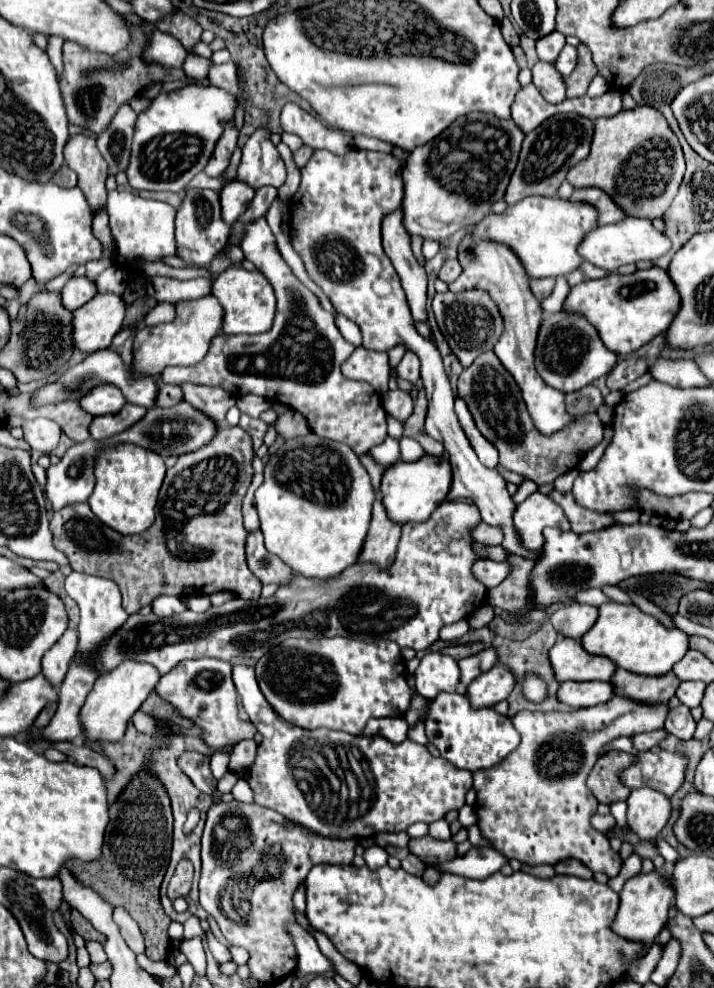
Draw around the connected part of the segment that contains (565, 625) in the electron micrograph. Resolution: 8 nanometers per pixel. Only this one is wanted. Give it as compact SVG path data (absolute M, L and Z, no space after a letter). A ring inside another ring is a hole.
M570 603L554 613L548 614L545 610L534 610L528 613L529 621L539 621L539 619L550 619L554 629L566 637L580 639L594 623L598 617L598 607L594 605L582 605L582 603Z

